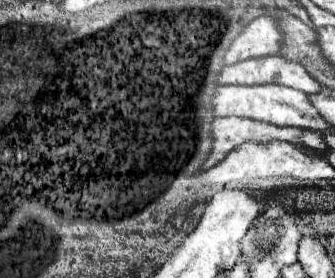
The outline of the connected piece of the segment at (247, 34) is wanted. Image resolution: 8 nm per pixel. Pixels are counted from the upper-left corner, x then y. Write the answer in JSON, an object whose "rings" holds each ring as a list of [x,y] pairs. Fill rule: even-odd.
{"rings":[[[259,16],[249,24],[245,24],[241,34],[225,50],[223,64],[233,64],[245,58],[277,54],[279,44],[281,44],[281,30],[277,30],[277,24],[273,22],[273,18]]]}

